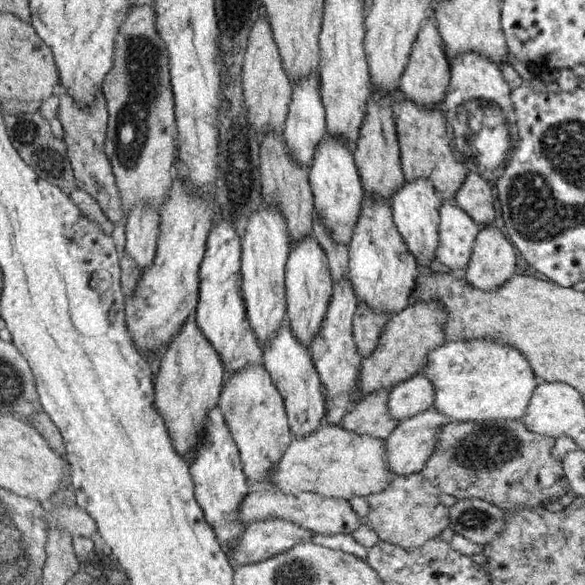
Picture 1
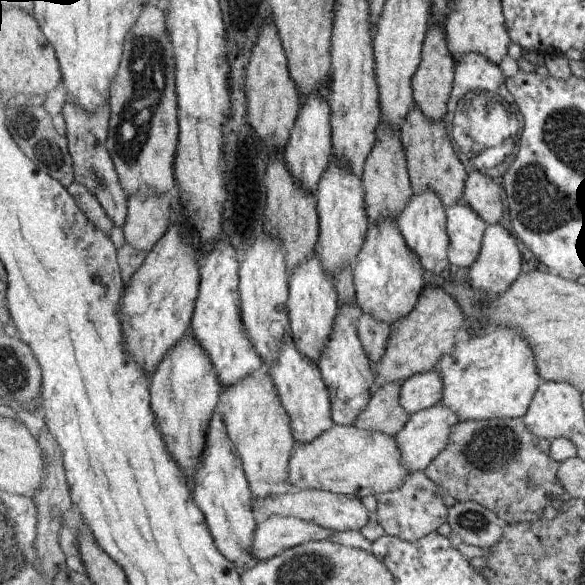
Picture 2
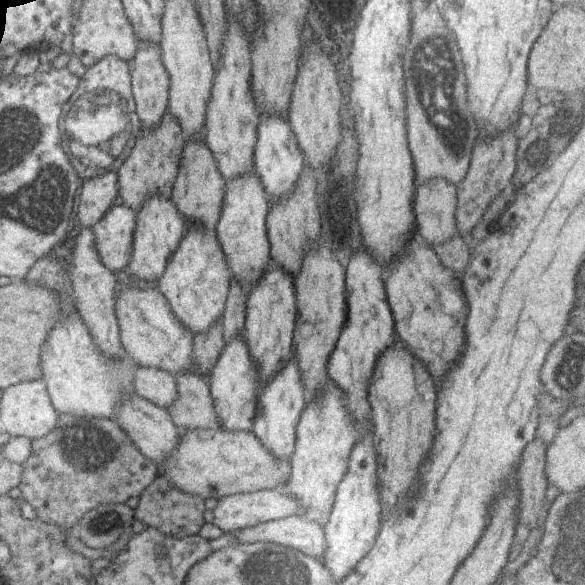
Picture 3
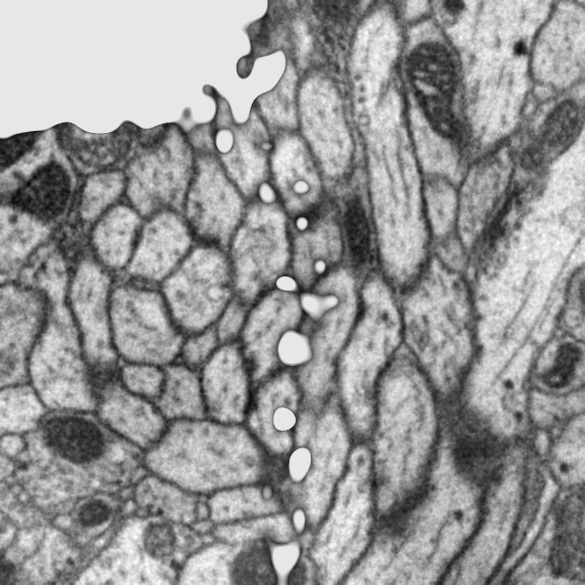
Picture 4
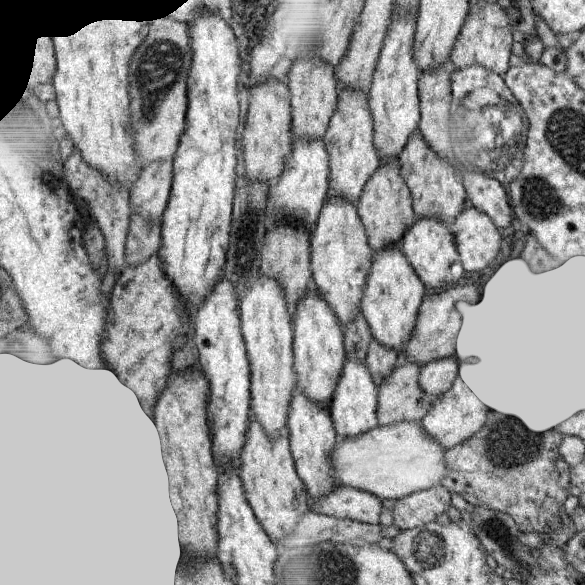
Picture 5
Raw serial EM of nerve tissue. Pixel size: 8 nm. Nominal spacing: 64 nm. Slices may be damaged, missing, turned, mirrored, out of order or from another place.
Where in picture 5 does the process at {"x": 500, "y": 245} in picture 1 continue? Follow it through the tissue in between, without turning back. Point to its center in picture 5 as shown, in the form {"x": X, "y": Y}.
{"x": 458, "y": 416}

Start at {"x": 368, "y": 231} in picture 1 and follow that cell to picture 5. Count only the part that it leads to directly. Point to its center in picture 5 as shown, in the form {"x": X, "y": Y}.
{"x": 394, "y": 294}

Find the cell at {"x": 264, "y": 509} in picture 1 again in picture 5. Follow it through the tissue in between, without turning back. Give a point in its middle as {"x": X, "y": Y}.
{"x": 348, "y": 504}

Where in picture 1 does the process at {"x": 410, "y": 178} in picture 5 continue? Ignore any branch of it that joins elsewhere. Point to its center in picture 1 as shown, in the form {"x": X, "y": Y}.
{"x": 427, "y": 153}

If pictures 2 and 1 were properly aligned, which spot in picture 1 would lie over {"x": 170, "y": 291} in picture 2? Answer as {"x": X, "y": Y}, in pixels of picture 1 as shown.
{"x": 172, "y": 292}

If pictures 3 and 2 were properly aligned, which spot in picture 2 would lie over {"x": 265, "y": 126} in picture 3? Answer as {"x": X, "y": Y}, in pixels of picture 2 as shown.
{"x": 319, "y": 126}

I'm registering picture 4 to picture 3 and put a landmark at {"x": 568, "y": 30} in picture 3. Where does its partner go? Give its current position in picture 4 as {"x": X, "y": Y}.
{"x": 569, "y": 25}

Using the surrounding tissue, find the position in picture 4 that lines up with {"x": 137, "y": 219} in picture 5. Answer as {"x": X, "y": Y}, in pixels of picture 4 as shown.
{"x": 451, "y": 226}

